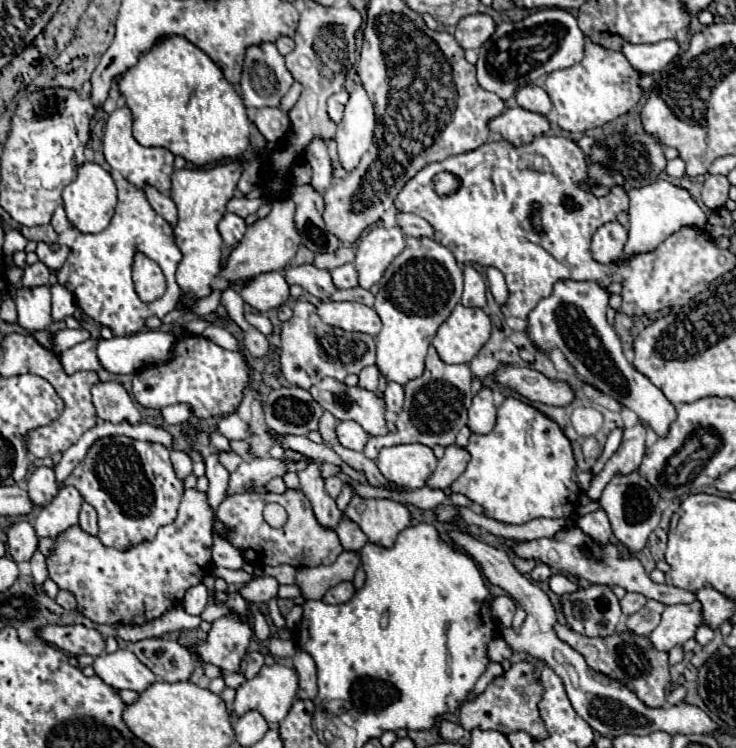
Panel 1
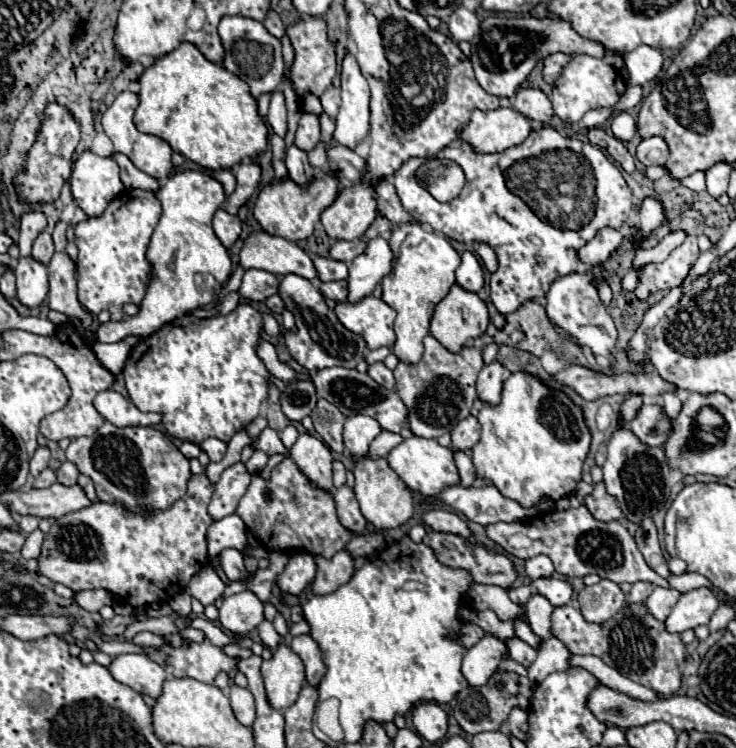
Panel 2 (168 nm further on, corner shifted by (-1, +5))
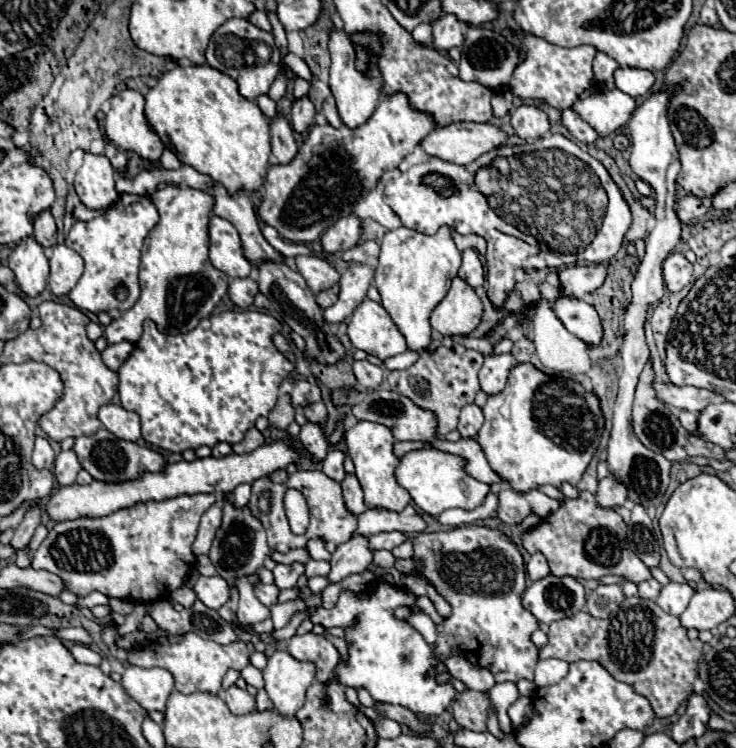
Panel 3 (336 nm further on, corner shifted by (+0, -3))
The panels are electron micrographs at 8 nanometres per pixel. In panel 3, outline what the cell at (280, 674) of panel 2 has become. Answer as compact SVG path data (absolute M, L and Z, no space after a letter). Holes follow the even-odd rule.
M277 650L263 670L265 690L283 716L295 716L305 702L305 692L315 680L311 662L297 662L287 650Z

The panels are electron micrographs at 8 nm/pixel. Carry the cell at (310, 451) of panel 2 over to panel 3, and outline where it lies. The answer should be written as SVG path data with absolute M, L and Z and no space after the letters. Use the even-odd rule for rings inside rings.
M307 422L307 424L301 428L299 440L301 440L303 448L307 450L307 454L311 456L311 462L313 462L313 464L325 460L325 456L327 456L327 452L329 452L329 444L327 444L327 440L325 440L325 436L323 436L323 428L321 428L321 426Z

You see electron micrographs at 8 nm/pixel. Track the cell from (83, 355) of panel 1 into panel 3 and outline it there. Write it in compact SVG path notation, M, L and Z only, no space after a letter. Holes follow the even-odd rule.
M169 184L157 190L151 200L161 220L149 232L141 252L141 296L131 310L123 312L119 320L113 320L109 326L105 326L103 334L109 344L123 340L135 344L141 338L145 320L153 320L163 334L189 332L201 318L207 318L213 312L227 292L227 274L209 262L209 218L215 198L197 188ZM183 278L197 278L205 284L183 284Z

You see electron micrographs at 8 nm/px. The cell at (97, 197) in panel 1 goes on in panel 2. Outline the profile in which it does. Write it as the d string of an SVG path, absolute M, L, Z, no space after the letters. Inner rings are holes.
M84 150L76 158L72 168L72 196L90 218L100 216L122 190L118 164L112 156L102 158Z

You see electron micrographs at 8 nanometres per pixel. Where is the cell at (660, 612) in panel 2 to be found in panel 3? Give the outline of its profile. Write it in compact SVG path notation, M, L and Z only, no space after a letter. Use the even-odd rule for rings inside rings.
M669 582L667 586L661 588L661 592L659 592L655 602L663 612L667 612L671 616L679 616L687 608L687 604L689 604L693 594L695 594L695 590L687 582L685 584Z

